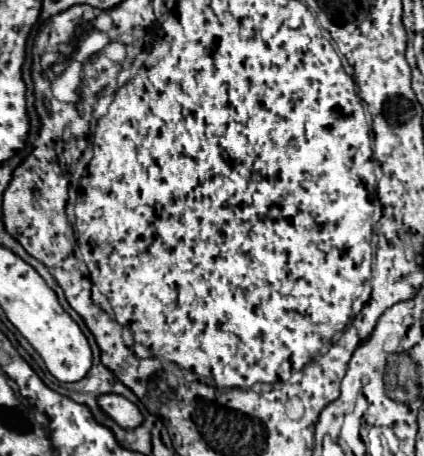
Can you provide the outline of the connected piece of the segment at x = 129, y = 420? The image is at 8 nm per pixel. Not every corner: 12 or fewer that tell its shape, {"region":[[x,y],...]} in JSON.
{"region":[[120,394],[98,404],[122,428],[144,420],[138,406]]}

